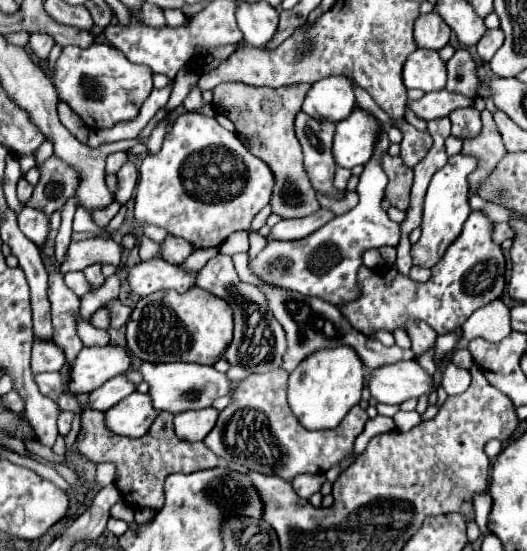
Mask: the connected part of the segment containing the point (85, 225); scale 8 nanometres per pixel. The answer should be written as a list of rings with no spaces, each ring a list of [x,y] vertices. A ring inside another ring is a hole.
[[[76,207],[76,225],[74,225],[74,231],[90,231],[90,233],[98,233],[100,227],[94,225],[92,217],[88,211],[84,211],[82,207]]]

